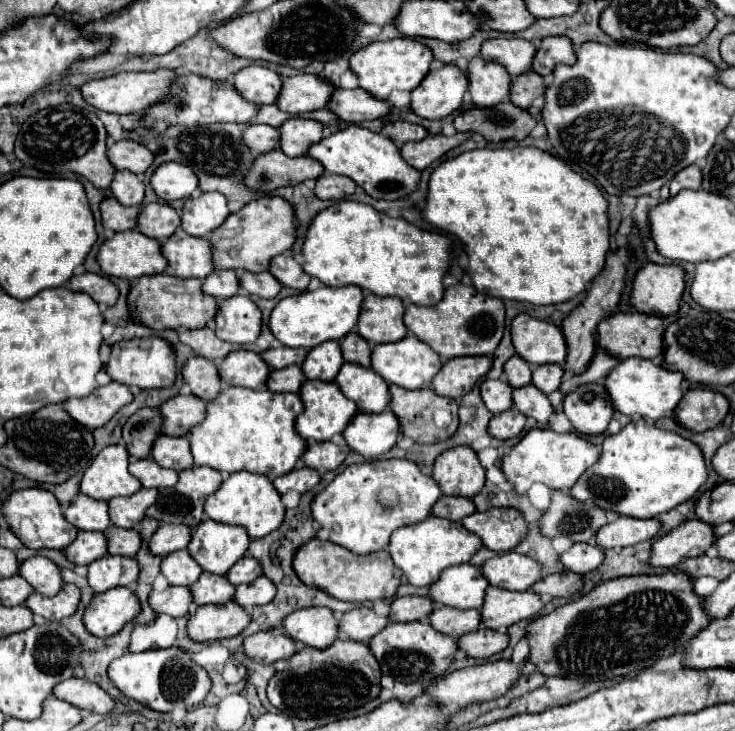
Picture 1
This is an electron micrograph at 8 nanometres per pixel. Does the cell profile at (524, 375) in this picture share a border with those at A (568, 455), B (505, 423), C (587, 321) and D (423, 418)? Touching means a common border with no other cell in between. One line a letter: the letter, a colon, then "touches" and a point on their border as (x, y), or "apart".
A: apart
B: apart
C: apart
D: apart

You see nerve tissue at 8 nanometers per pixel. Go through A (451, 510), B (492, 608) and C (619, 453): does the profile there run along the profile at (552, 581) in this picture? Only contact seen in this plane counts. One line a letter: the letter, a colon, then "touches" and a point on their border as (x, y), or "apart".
A: apart
B: touches (537, 593)
C: apart

